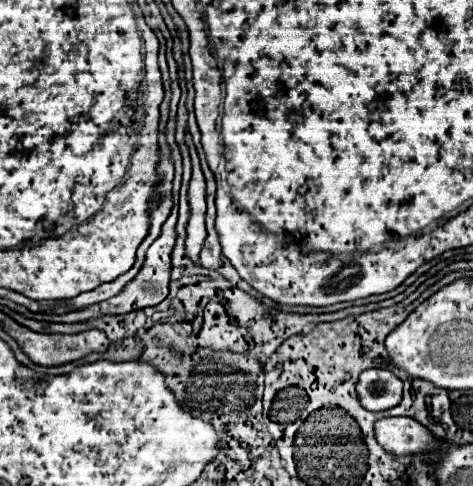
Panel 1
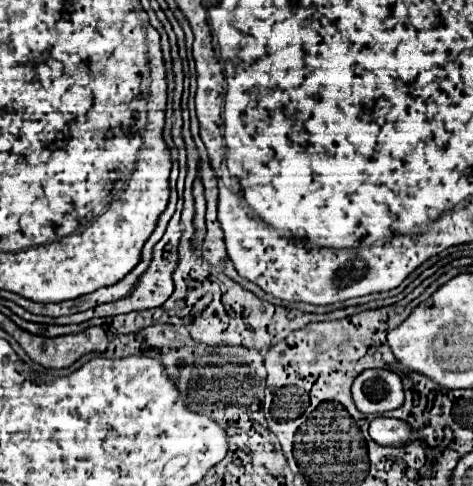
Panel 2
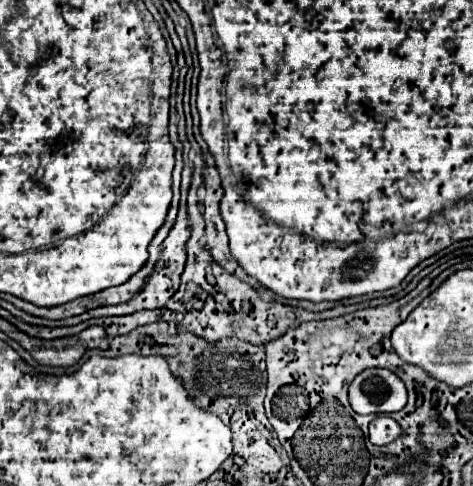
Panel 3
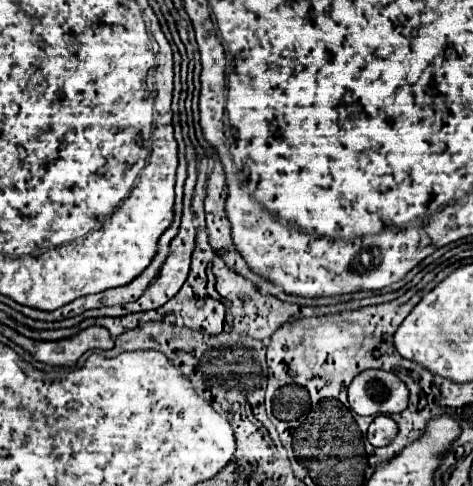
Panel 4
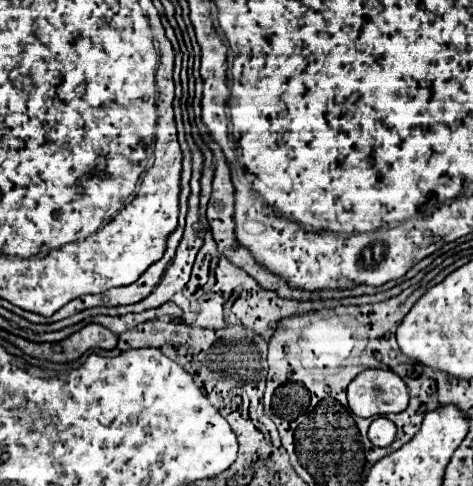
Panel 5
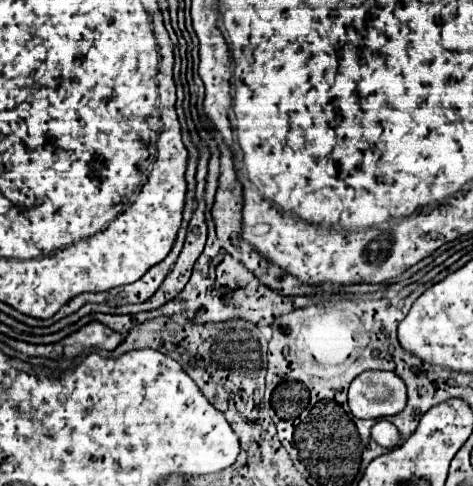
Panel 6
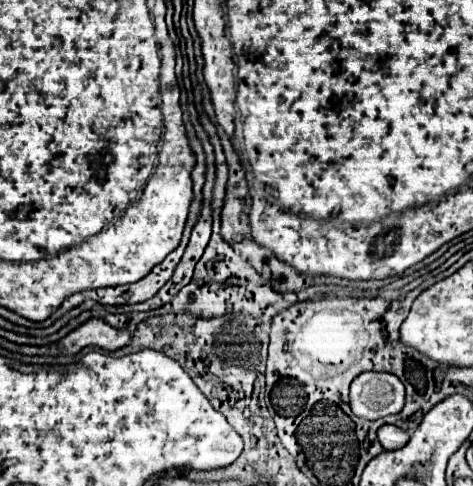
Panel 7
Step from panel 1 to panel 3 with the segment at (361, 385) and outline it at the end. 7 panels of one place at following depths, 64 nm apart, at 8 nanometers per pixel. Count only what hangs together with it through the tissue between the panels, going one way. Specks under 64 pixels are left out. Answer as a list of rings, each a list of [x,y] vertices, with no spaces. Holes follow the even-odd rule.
[[[368,368],[352,380],[350,404],[358,414],[398,412],[406,404],[404,382],[386,368]]]

